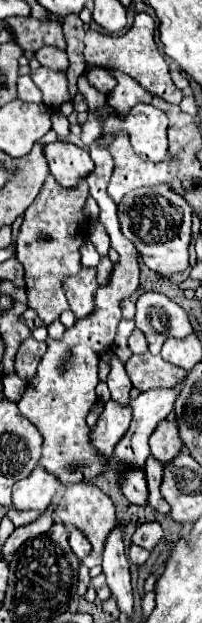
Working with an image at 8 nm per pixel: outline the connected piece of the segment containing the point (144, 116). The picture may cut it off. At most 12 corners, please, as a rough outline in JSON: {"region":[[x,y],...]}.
{"region":[[139,103],[125,119],[103,119],[99,145],[115,129],[127,129],[139,157],[167,157],[169,119],[161,109]]}

